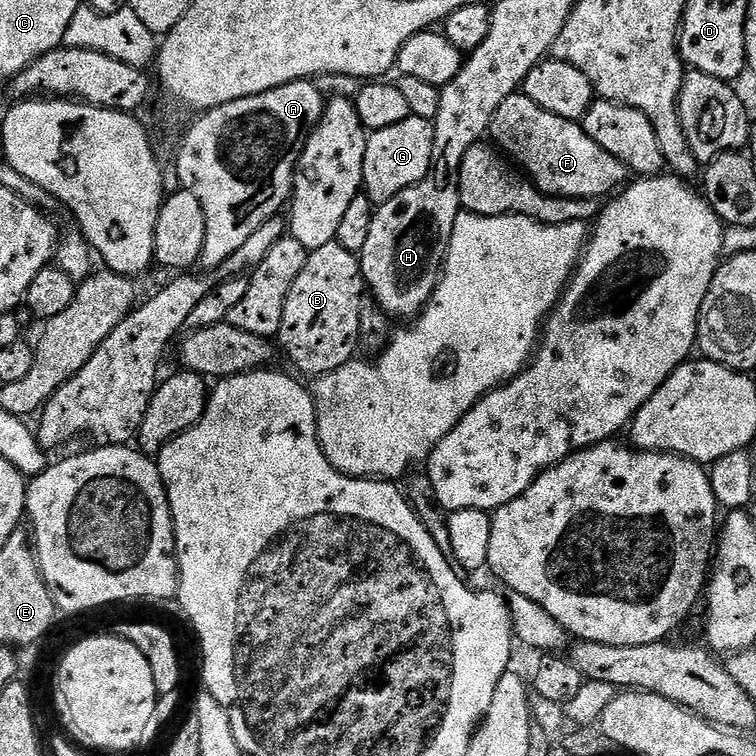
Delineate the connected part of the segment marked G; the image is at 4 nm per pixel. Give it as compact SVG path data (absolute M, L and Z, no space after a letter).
M410 115L398 122L398 126L386 126L386 130L371 133L366 142L363 191L373 205L386 203L390 198L394 198L394 194L427 178L432 168L433 154L434 124L431 120Z

